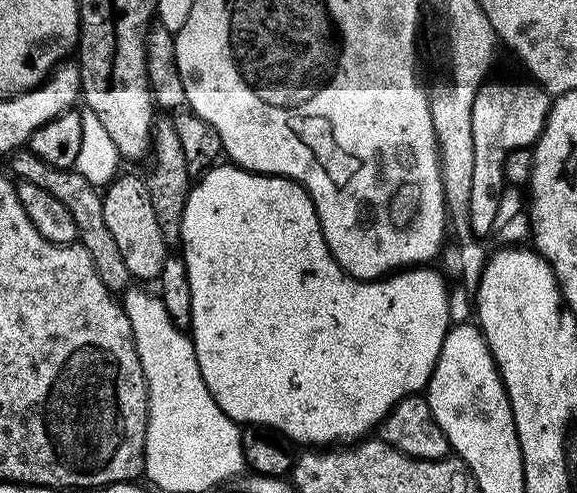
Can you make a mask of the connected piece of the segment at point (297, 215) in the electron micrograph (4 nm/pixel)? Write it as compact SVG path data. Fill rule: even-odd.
M226 165L215 167L203 176L198 176L192 186L185 213L181 221L181 257L189 273L189 289L193 293L193 317L189 328L191 343L195 347L197 365L205 385L220 409L239 425L254 425L270 428L290 439L295 445L300 443L311 449L327 449L332 445L351 445L380 426L383 418L395 408L406 395L420 394L426 388L441 345L447 332L453 326L451 303L447 300L447 283L431 265L412 267L396 271L382 279L355 279L344 271L343 266L333 257L317 217L317 209L309 193L292 179L281 175L259 175L256 171L246 171L244 167Z

